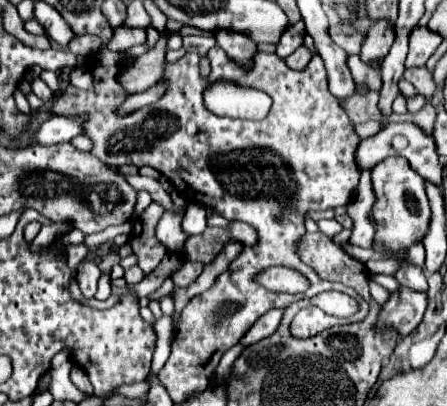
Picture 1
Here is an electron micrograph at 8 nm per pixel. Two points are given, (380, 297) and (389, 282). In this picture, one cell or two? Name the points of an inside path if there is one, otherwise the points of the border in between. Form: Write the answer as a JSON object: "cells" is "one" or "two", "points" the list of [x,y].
{"cells":"two","points":[[370,279],[373,279],[376,283],[378,283],[378,285],[381,285],[382,287],[387,289],[390,292],[390,294]]}

